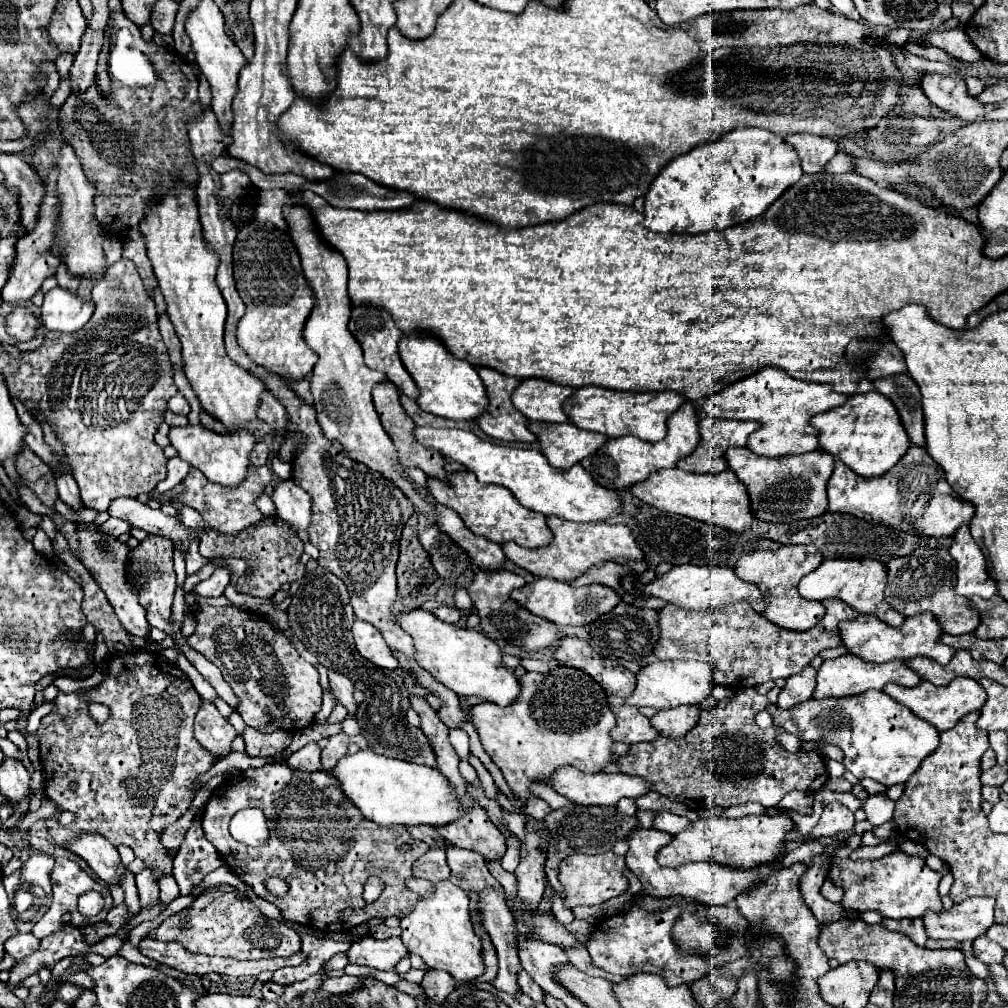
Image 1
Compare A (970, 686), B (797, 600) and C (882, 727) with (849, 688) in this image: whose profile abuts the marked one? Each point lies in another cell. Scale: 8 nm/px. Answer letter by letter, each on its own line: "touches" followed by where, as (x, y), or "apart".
A: touches (902, 685)
B: apart
C: touches (847, 695)

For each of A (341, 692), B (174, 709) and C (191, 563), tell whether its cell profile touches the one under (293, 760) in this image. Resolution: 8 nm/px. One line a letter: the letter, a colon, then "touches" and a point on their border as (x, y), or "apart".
A: apart
B: apart
C: apart

